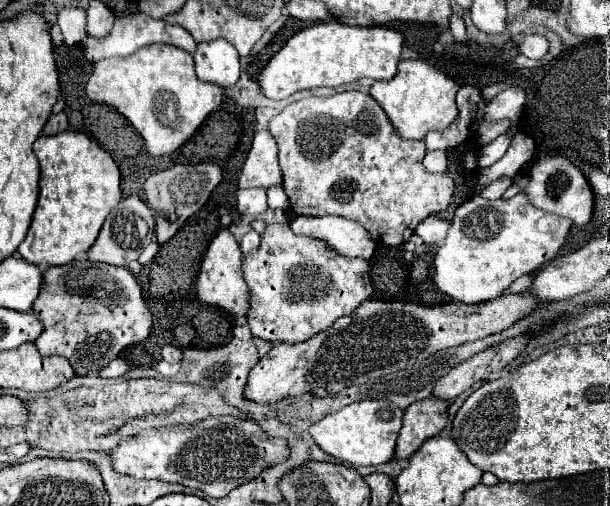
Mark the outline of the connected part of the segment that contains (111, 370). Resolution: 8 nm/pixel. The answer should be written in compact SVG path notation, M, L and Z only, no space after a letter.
M121 358L109 362L101 372L99 372L99 378L117 378L117 376L123 376L125 372L129 370L129 364Z

